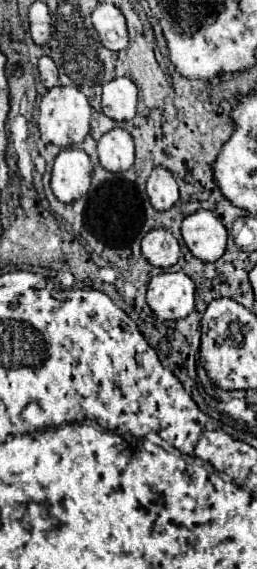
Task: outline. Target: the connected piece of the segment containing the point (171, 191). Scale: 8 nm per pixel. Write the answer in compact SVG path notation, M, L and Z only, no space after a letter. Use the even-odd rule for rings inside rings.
M155 166L147 180L147 194L155 210L169 210L179 200L179 184L167 168Z

